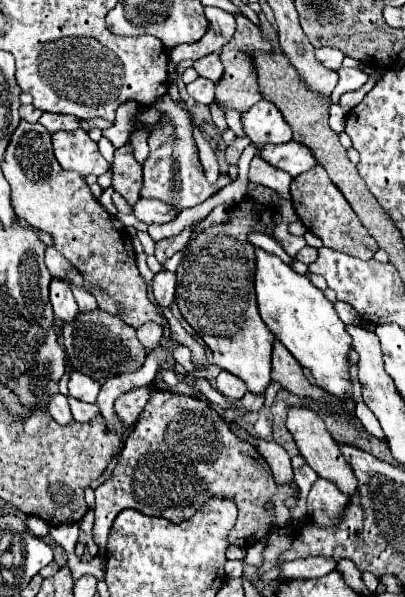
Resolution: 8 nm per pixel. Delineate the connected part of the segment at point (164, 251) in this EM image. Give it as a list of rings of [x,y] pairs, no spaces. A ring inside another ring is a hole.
[[[193,223],[189,227],[185,227],[179,235],[173,235],[173,237],[167,237],[167,239],[161,239],[155,243],[155,257],[159,263],[163,263],[165,259],[169,259],[171,255],[175,255],[179,249],[183,249],[193,233],[193,229],[197,227],[199,223]]]

